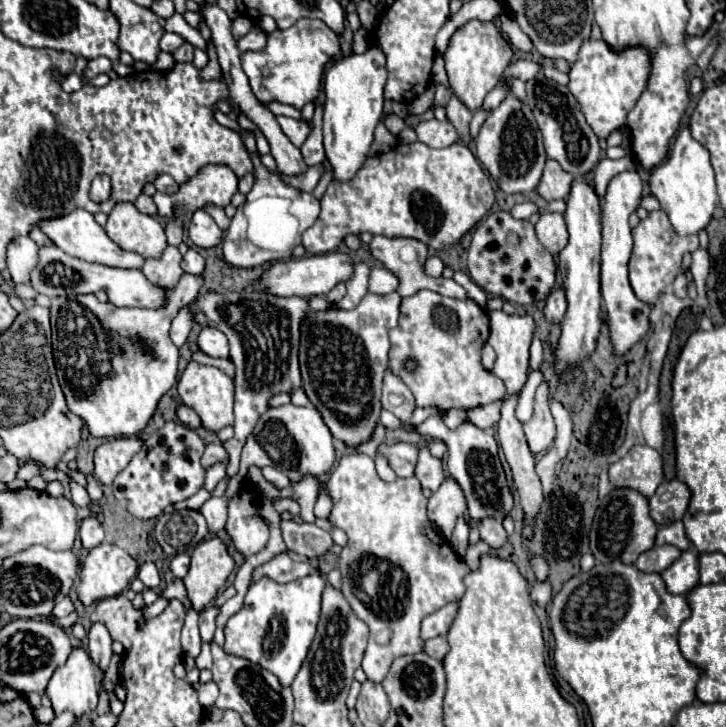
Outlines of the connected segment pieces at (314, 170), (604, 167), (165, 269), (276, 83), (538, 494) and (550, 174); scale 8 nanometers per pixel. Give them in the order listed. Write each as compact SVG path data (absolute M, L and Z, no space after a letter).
M318 165L308 167L305 174L299 176L285 176L282 174L280 176L286 185L311 193L318 184L322 174L323 167Z
M627 154L625 158L619 158L619 160L611 160L607 157L602 159L595 168L595 190L597 190L597 194L605 196L607 184L613 176L617 176L619 172L625 172L625 170L635 170L635 168L637 168L637 162L631 154Z
M167 246L161 260L145 260L145 264L141 266L141 272L151 284L165 290L173 290L183 276L181 260L183 258L179 250L175 246Z
M301 18L285 30L271 32L269 44L261 52L245 52L241 56L241 64L257 100L263 104L277 100L301 110L307 102L317 98L323 68L337 54L339 36L323 20Z
M511 396L503 402L503 408L501 408L501 420L499 420L499 430L497 430L497 436L499 436L499 444L505 452L505 458L511 466L511 472L513 472L513 482L519 490L519 496L521 496L521 504L523 504L523 512L525 512L525 520L527 520L527 526L523 530L523 534L529 538L533 534L533 518L539 514L539 508L541 508L541 502L543 502L543 490L541 490L541 480L535 472L535 454L529 450L529 444L525 440L525 434L523 434L523 428L521 428L521 422L515 418L515 406L517 406L517 398L519 396Z
M547 160L545 170L543 170L543 178L541 184L537 186L537 192L545 198L545 200L557 200L557 198L567 198L569 194L569 186L573 182L573 176L569 172L565 172L561 168L561 164L557 164L557 160Z

